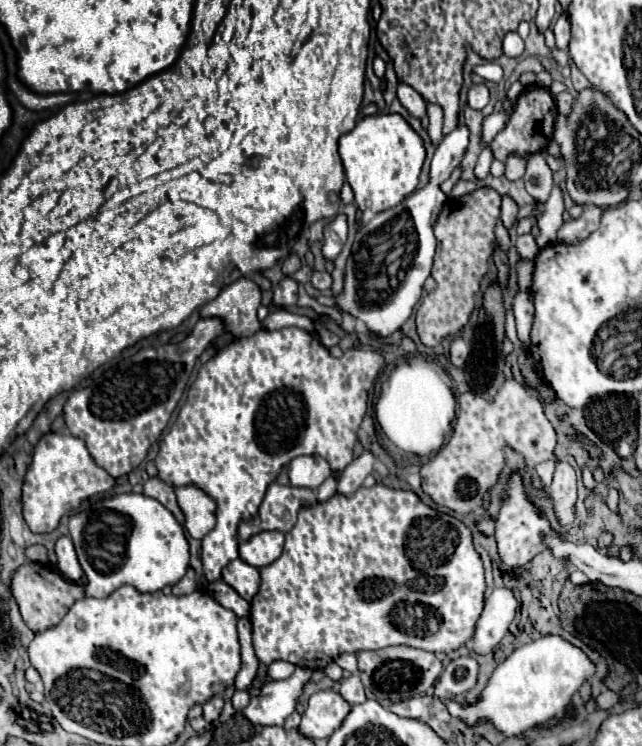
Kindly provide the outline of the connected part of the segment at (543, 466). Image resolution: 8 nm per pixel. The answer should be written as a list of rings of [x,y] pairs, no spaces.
[[[547,460],[547,462],[541,462],[541,464],[537,464],[537,474],[539,474],[539,478],[545,482],[545,484],[549,484],[551,480],[553,480],[553,472],[555,472],[555,460]]]

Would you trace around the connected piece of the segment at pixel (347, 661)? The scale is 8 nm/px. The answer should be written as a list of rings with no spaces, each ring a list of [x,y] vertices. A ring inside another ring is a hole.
[[[341,654],[341,656],[335,658],[335,664],[339,664],[343,670],[347,670],[351,674],[357,672],[357,658],[355,658],[355,654]]]

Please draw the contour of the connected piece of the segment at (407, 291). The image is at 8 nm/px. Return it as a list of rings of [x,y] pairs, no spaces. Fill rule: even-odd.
[[[467,126],[455,128],[451,134],[443,136],[441,144],[435,150],[429,170],[429,182],[415,190],[401,204],[375,214],[375,218],[363,224],[357,230],[351,256],[345,266],[343,290],[337,296],[321,296],[323,306],[339,308],[349,316],[365,322],[367,330],[377,338],[387,338],[397,332],[413,312],[413,306],[419,302],[423,284],[431,274],[433,254],[435,254],[435,236],[433,226],[437,216],[447,202],[447,196],[441,190],[441,184],[451,176],[451,172],[461,164],[465,148],[469,144]]]

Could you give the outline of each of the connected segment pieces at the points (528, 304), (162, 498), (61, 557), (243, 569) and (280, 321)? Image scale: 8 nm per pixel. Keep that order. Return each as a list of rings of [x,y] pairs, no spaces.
[[[519,292],[513,300],[515,324],[517,324],[517,338],[523,348],[529,346],[529,332],[533,324],[533,300],[527,292]]]
[[[149,478],[145,484],[143,484],[143,494],[159,500],[165,508],[169,508],[179,522],[183,522],[183,516],[181,516],[181,510],[177,508],[177,500],[175,500],[175,490],[171,484],[163,482],[161,478]]]
[[[61,536],[55,542],[55,554],[58,572],[73,582],[79,582],[83,578],[83,572],[77,562],[77,554],[75,554],[75,548],[73,548],[73,542],[69,536]]]
[[[231,560],[225,568],[223,568],[223,576],[221,580],[225,584],[229,584],[243,600],[251,602],[253,596],[259,590],[259,570],[255,566],[249,566],[243,560]]]
[[[289,310],[269,312],[269,316],[263,320],[263,326],[265,326],[267,330],[279,330],[279,328],[285,328],[285,326],[297,326],[297,328],[301,328],[301,330],[313,332],[313,322],[311,322],[311,318],[301,316],[301,314],[295,314],[295,312],[289,312]]]

